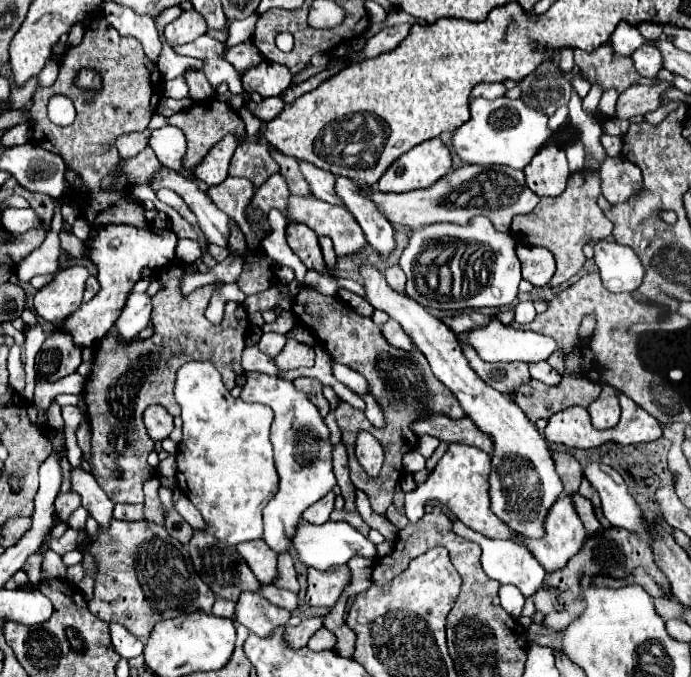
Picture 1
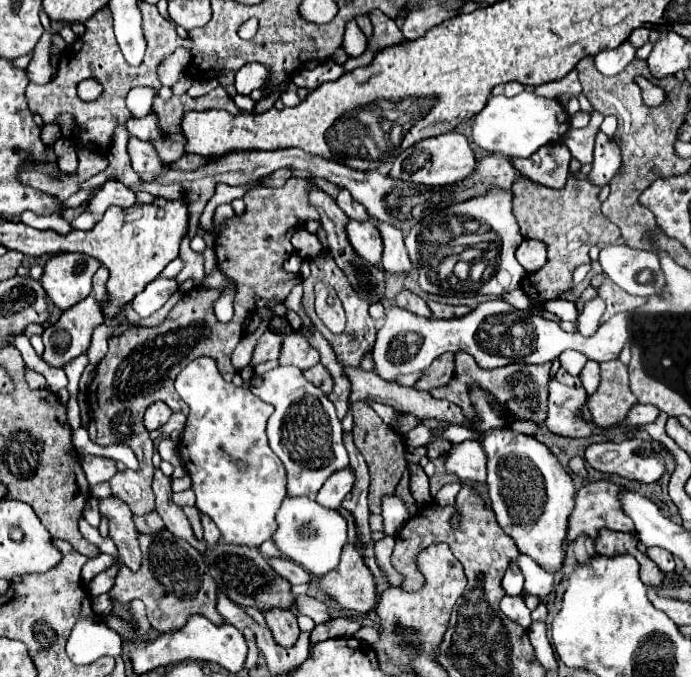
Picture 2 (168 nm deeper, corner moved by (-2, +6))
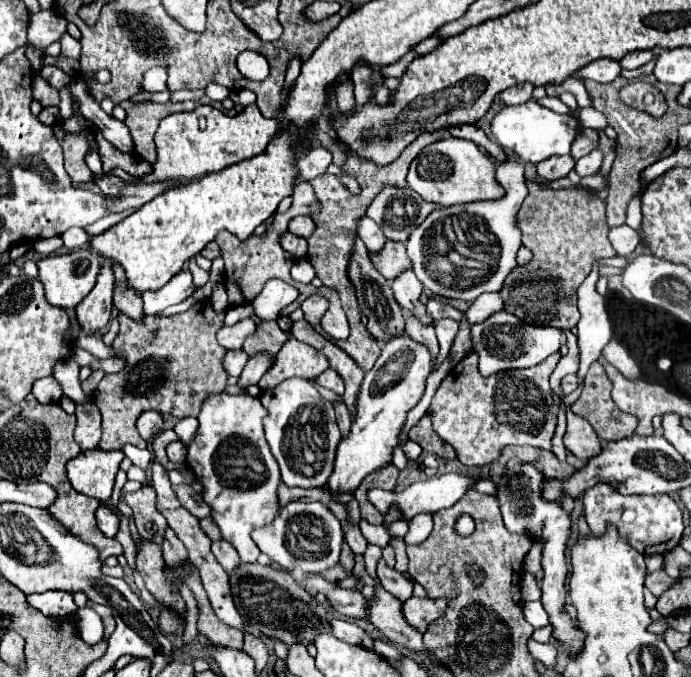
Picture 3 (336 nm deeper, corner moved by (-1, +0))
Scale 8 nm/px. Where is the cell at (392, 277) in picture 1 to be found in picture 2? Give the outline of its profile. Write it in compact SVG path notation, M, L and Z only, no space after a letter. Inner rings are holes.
M401 289L401 291L397 293L395 301L399 303L399 307L403 307L403 309L407 309L407 311L415 313L415 315L431 317L431 311L429 311L427 303L425 303L419 295L415 295L413 291L409 291L409 289Z

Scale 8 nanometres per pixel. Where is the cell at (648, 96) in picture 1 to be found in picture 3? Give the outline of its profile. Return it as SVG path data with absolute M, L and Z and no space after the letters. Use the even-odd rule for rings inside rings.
M634 81L622 87L620 91L620 99L638 109L638 111L646 111L648 115L654 117L662 117L666 113L666 101L664 95L650 83L642 83L642 81Z

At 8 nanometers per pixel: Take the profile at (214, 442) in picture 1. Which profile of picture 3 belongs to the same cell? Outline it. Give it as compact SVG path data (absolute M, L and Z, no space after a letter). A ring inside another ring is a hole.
M248 393L210 395L198 415L200 433L188 447L186 463L196 479L204 485L204 501L212 507L212 517L218 523L222 537L230 541L244 563L256 563L258 545L250 533L256 527L272 523L278 513L276 489L280 485L278 465L264 439L262 421L268 411L256 397Z

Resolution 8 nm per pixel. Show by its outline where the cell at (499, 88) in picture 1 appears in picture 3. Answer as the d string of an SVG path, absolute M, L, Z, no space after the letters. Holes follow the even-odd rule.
M514 85L500 93L500 101L506 105L520 105L532 99L532 91L534 91L534 85Z

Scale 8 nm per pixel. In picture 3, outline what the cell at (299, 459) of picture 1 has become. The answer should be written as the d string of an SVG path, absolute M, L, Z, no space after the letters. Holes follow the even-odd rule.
M302 377L286 379L278 387L264 391L260 395L260 403L268 409L264 431L270 451L278 461L282 483L306 489L322 487L334 469L334 455L340 441L332 403L320 397L312 381Z

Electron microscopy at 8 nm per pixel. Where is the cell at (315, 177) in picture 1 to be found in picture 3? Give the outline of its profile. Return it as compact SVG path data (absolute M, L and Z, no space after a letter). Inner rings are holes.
M362 217L358 223L358 237L364 241L364 245L368 247L370 253L378 253L378 249L382 249L382 245L386 245L386 235L382 233L382 229L370 219L370 217Z

